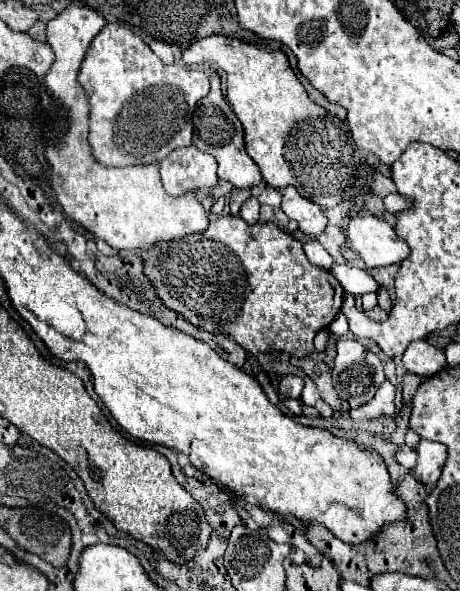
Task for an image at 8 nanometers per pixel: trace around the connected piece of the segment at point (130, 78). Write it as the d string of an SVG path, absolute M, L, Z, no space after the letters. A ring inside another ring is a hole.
M106 23L92 39L78 71L78 83L86 91L90 105L88 141L92 155L106 167L150 165L164 159L174 149L192 145L192 115L196 103L210 91L210 79L204 71L174 63L164 65L132 29L126 29L120 23Z

